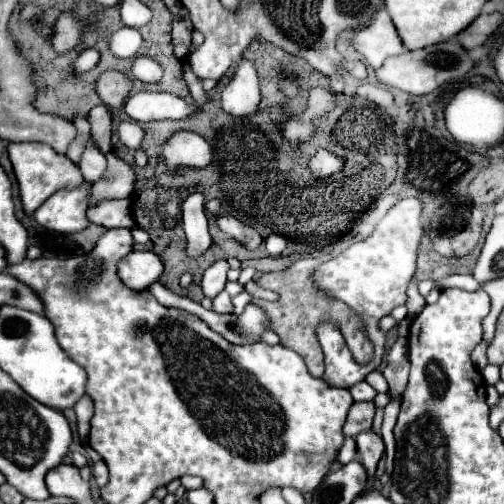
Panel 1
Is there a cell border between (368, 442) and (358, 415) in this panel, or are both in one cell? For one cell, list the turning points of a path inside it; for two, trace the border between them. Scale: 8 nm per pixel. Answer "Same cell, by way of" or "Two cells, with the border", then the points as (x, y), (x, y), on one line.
Two cells, with the border (355, 438), (359, 434), (369, 431), (372, 428)

